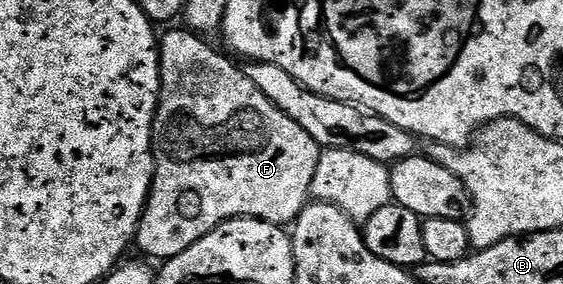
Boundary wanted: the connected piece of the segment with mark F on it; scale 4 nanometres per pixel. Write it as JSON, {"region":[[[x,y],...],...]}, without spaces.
{"region":[[[181,29],[181,31],[168,31],[165,35],[163,32],[162,38],[159,40],[160,100],[156,106],[156,116],[152,126],[152,152],[156,168],[152,178],[152,188],[148,194],[148,204],[144,207],[134,240],[135,246],[137,248],[140,246],[140,251],[144,254],[141,256],[152,261],[157,261],[156,259],[167,261],[178,257],[178,253],[190,249],[190,245],[194,245],[202,237],[206,237],[206,233],[210,233],[215,227],[225,223],[227,219],[261,219],[277,225],[295,224],[296,218],[300,216],[300,210],[307,207],[310,202],[314,169],[318,169],[318,157],[322,149],[314,141],[314,137],[310,137],[310,133],[306,133],[306,129],[302,129],[302,125],[290,121],[290,117],[286,117],[286,113],[282,113],[282,109],[275,107],[258,89],[258,85],[254,85],[254,81],[250,81],[250,77],[244,75],[239,66],[236,68],[222,52],[215,51],[204,39],[207,38],[187,29]]]}

